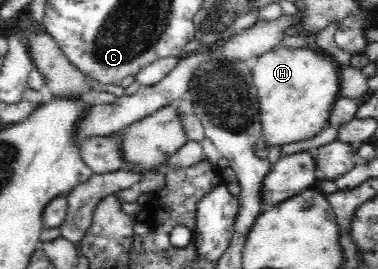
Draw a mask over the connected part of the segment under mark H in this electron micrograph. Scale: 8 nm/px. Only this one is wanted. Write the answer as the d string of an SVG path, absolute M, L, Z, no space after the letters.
M283 44L258 56L252 71L252 80L259 92L259 113L262 138L267 145L278 146L308 140L328 127L331 110L339 97L340 68L325 54L314 48L290 48Z

